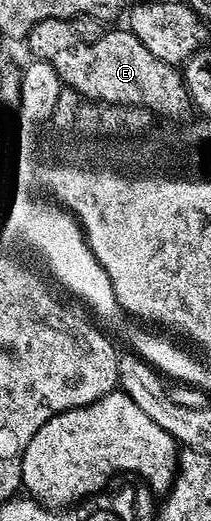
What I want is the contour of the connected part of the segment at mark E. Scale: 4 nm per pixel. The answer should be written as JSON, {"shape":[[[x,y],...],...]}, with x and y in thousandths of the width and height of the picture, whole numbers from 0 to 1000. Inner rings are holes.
{"shape":[[[204,36],[204,44],[166,44],[147,52],[128,73],[137,94],[156,100],[152,107],[180,117],[242,121],[280,144],[294,165],[313,171],[346,171],[408,196],[469,194],[498,202],[654,202],[668,207],[697,207],[739,221],[763,225],[839,225],[877,207],[900,207],[905,188],[896,169],[877,165],[872,146],[825,127],[773,121],[773,113],[735,113],[659,75],[611,61],[607,54],[573,52],[540,60],[502,60],[483,73],[417,86],[384,79],[355,67],[341,46],[322,40],[280,36]]]}

